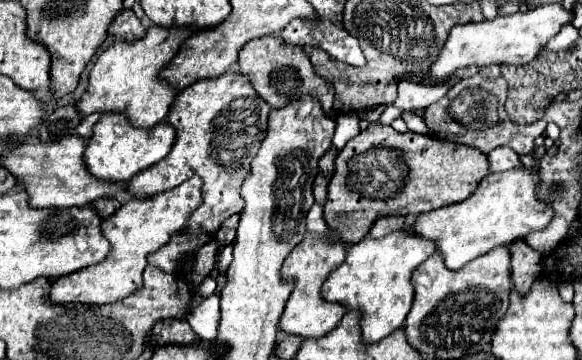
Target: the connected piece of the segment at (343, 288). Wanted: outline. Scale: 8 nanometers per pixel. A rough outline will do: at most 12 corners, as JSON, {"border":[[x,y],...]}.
{"border":[[395,230],[347,248],[329,302],[361,310],[363,342],[403,326],[411,274],[435,244]]}

